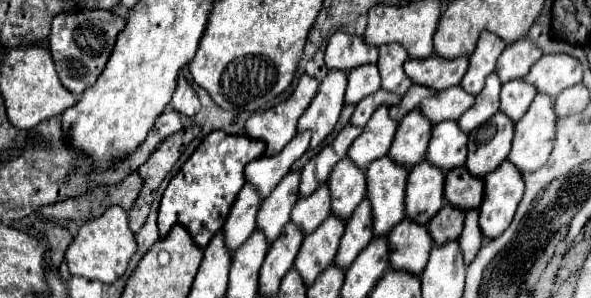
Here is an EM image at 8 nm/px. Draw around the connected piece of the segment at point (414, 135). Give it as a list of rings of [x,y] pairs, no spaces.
[[[419,109],[407,113],[401,119],[393,145],[389,149],[391,159],[409,169],[421,163],[423,153],[427,153],[427,141],[431,139],[431,129],[433,125],[427,121],[427,117],[423,117],[423,113],[419,113]]]

